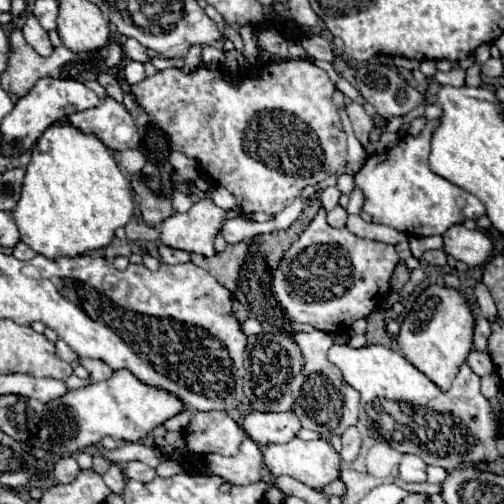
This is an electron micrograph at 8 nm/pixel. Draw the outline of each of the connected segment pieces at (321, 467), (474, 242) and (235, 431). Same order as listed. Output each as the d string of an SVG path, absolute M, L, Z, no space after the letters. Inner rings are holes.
M292 438L286 444L268 444L266 452L264 452L264 464L274 476L284 476L286 474L286 476L292 476L292 478L300 480L302 484L306 484L310 488L322 490L326 484L330 484L332 480L338 478L340 454L326 440L306 442L306 440L300 440L300 438Z
M456 224L444 234L444 252L462 260L468 266L484 266L492 256L492 242L482 230L468 230L462 224Z
M194 410L194 416L184 432L186 450L190 454L216 452L222 456L234 456L244 438L246 438L244 430L226 412L218 410L212 412Z

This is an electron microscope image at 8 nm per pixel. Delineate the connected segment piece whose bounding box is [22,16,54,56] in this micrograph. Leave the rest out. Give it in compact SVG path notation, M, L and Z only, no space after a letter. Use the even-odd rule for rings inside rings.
M28 16L24 26L22 26L22 32L26 36L26 42L40 54L40 56L50 56L52 54L52 44L50 44L50 38L48 38L48 32L40 26L40 22L36 20L36 16Z

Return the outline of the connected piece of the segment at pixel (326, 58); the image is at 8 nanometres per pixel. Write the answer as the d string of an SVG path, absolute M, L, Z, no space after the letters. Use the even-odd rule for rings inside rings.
M310 34L310 36L304 36L302 38L302 46L304 50L314 56L316 60L322 60L322 62L334 62L334 52L332 52L332 44L316 34Z

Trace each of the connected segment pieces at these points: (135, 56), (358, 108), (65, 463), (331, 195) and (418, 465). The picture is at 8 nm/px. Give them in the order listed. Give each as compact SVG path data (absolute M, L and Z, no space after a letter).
M128 38L126 44L122 46L124 48L124 54L130 58L130 60L138 60L138 62L148 62L148 56L144 54L146 48L142 44L138 44L138 40L134 38Z
M352 102L350 106L346 106L346 112L350 116L350 122L352 122L352 128L354 128L354 134L356 138L360 140L360 144L366 148L368 146L368 136L370 136L370 130L372 130L372 118L364 112L364 106L362 104L356 104Z
M62 456L56 460L54 464L54 478L60 482L60 484L70 484L76 480L80 472L80 466L76 462L74 456Z
M326 188L326 190L322 190L322 194L320 194L320 202L322 202L322 208L326 210L326 212L330 212L332 208L336 208L338 206L338 198L340 198L340 192L338 192L338 188Z
M406 454L400 462L400 480L404 482L426 482L426 464L420 456Z

